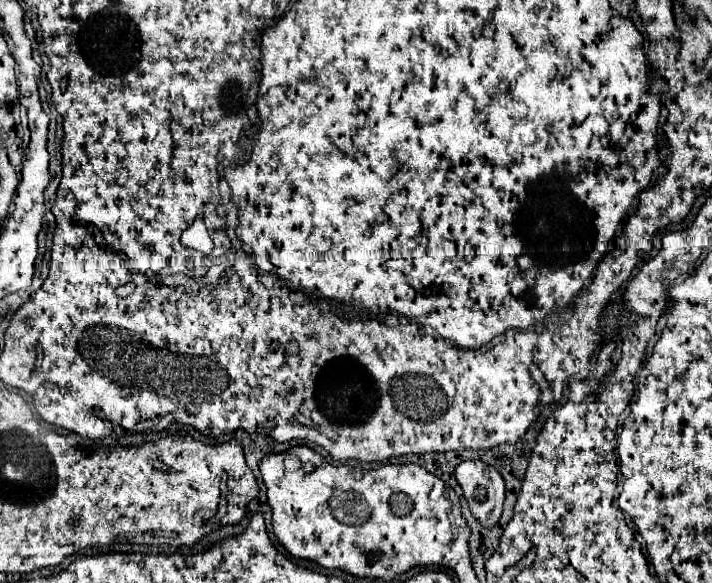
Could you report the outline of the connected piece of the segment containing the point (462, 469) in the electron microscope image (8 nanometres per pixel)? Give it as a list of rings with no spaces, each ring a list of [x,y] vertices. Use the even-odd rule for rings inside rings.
[[[465,460],[457,466],[455,478],[463,488],[473,516],[485,528],[493,528],[499,522],[505,500],[503,476],[481,460]]]

